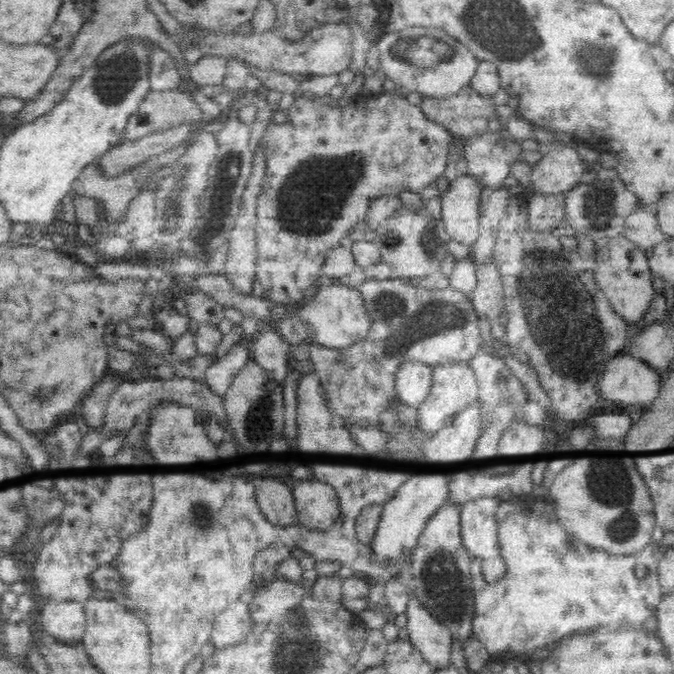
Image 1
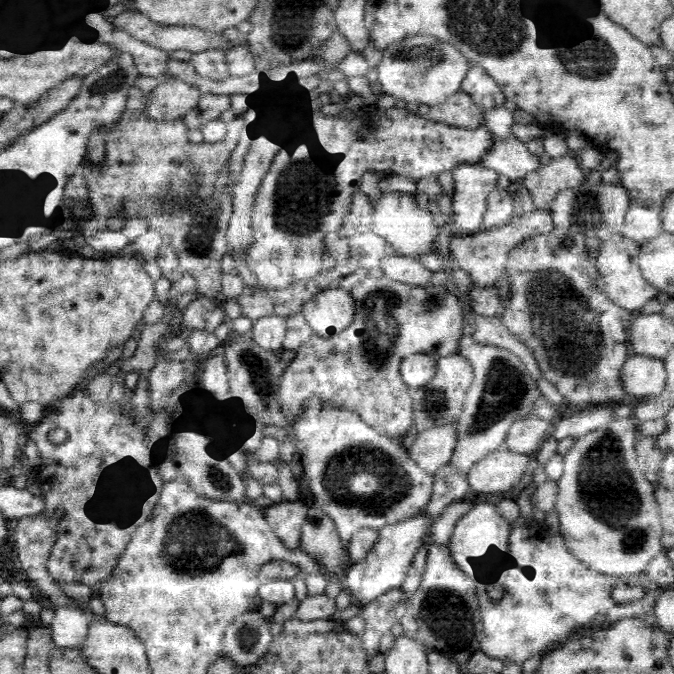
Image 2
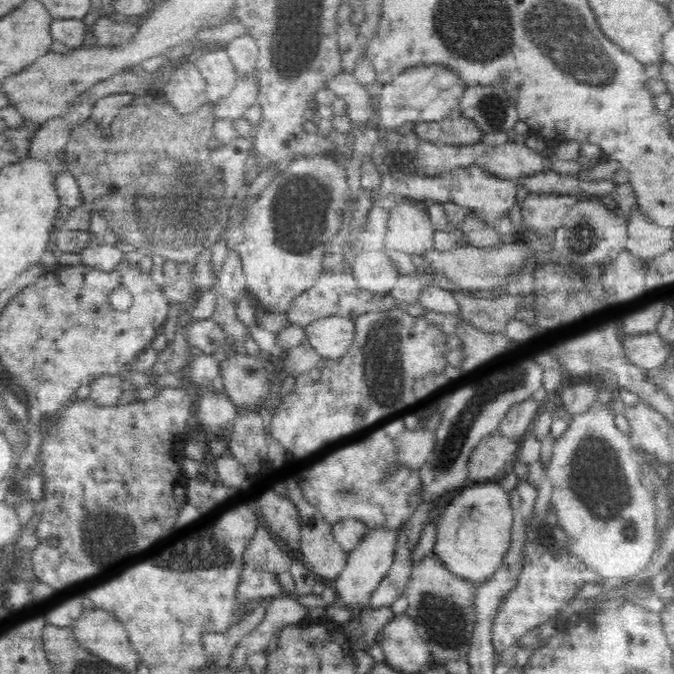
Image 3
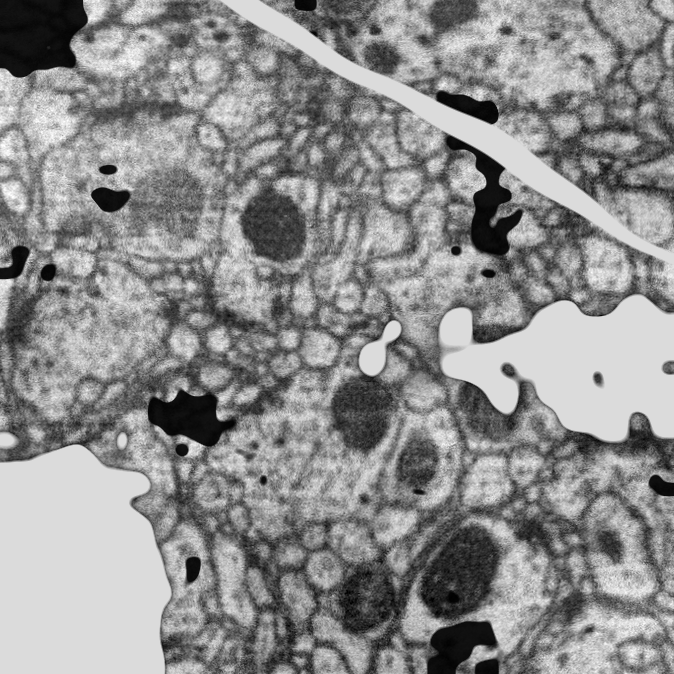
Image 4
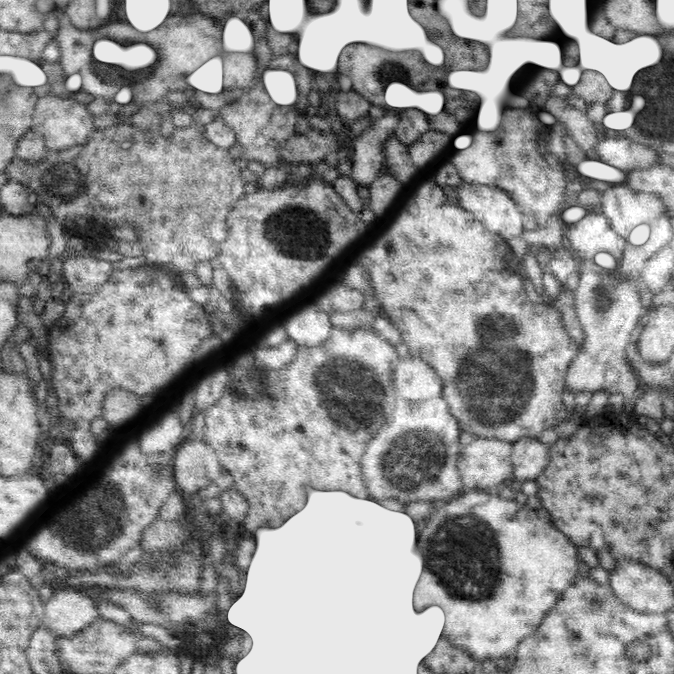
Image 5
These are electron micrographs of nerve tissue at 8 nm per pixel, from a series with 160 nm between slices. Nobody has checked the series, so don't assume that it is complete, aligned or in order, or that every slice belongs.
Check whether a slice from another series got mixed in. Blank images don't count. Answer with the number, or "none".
none

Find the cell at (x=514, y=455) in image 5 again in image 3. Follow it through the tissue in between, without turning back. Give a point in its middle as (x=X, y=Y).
(x=518, y=421)

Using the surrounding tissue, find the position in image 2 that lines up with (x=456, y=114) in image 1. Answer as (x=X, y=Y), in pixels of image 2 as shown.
(x=456, y=110)

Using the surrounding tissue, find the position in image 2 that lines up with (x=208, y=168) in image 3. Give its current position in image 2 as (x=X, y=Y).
(x=204, y=159)

